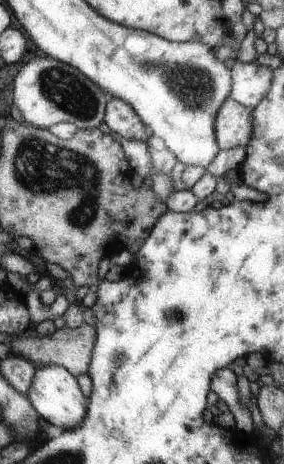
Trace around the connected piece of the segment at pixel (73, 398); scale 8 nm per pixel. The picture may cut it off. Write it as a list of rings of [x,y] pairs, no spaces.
[[[54,365],[38,366],[27,395],[44,421],[55,424],[64,431],[78,429],[88,414],[90,398],[84,394],[78,378],[64,367]]]

